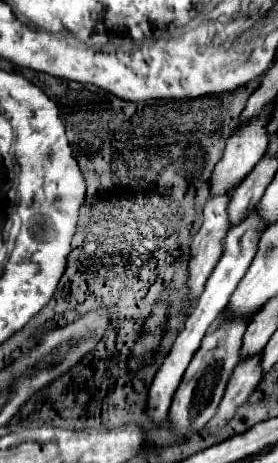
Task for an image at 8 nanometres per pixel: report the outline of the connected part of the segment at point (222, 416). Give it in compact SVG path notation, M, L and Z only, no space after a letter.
M256 355L252 359L244 359L242 363L236 365L236 369L234 369L234 373L226 385L226 393L220 401L220 409L214 415L214 419L210 419L210 423L206 425L208 433L226 427L232 421L236 409L244 401L250 399L252 391L256 389L256 385L260 383L260 377L262 377L258 361L260 361L260 355Z

